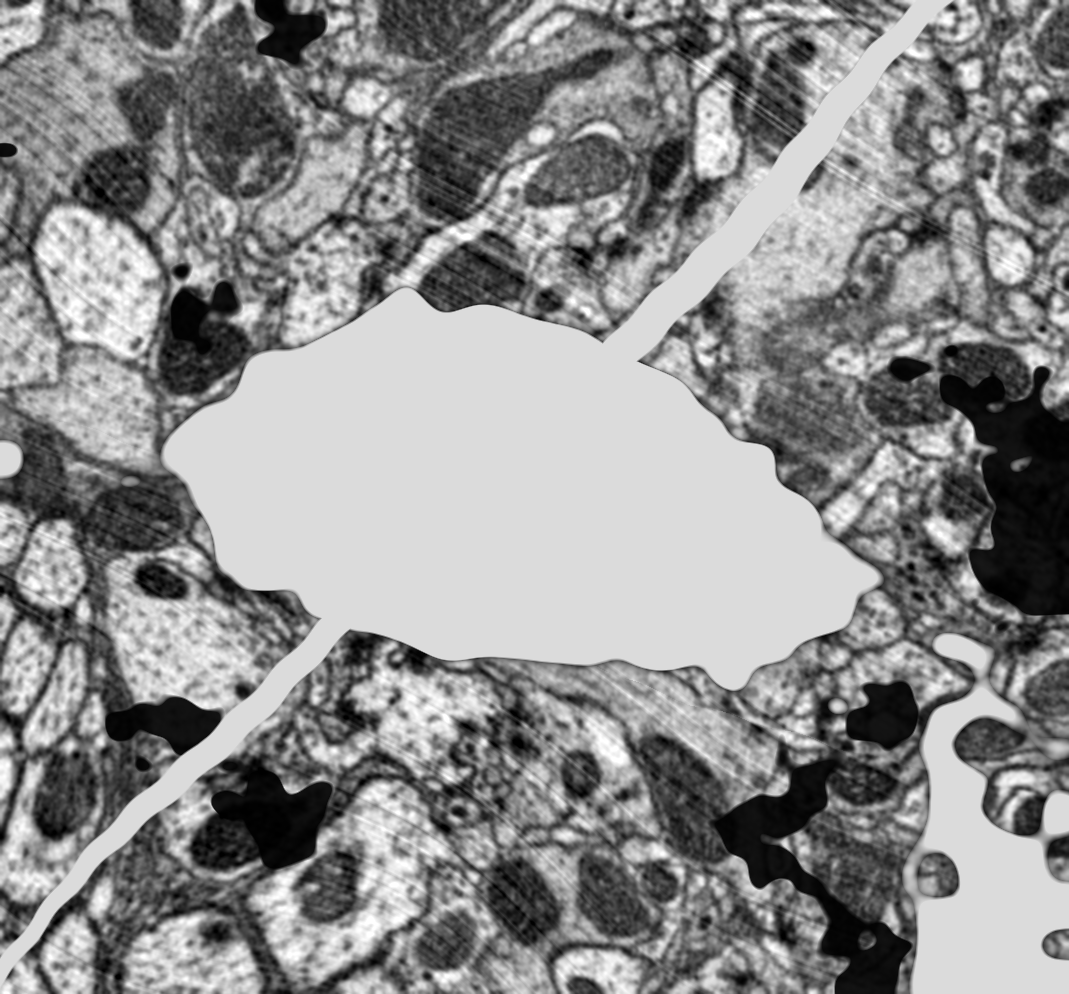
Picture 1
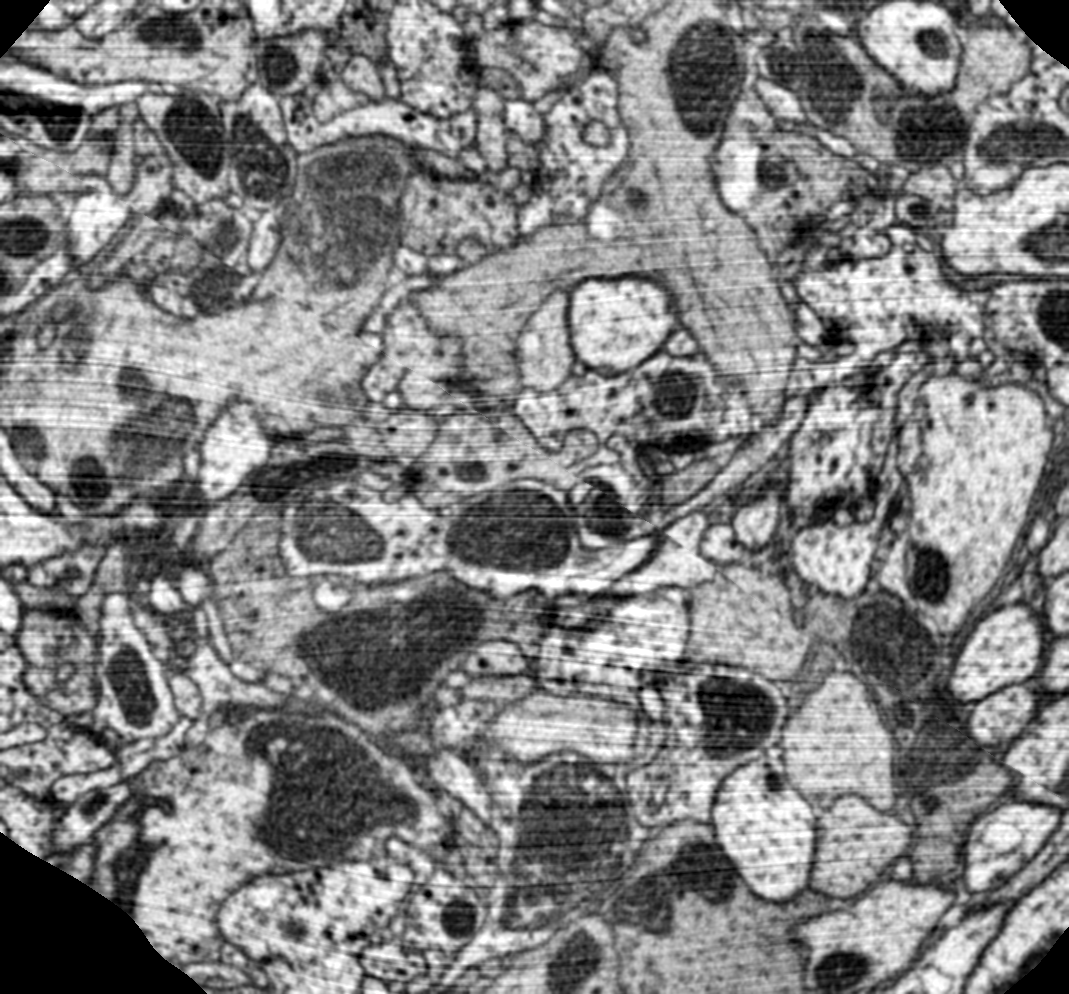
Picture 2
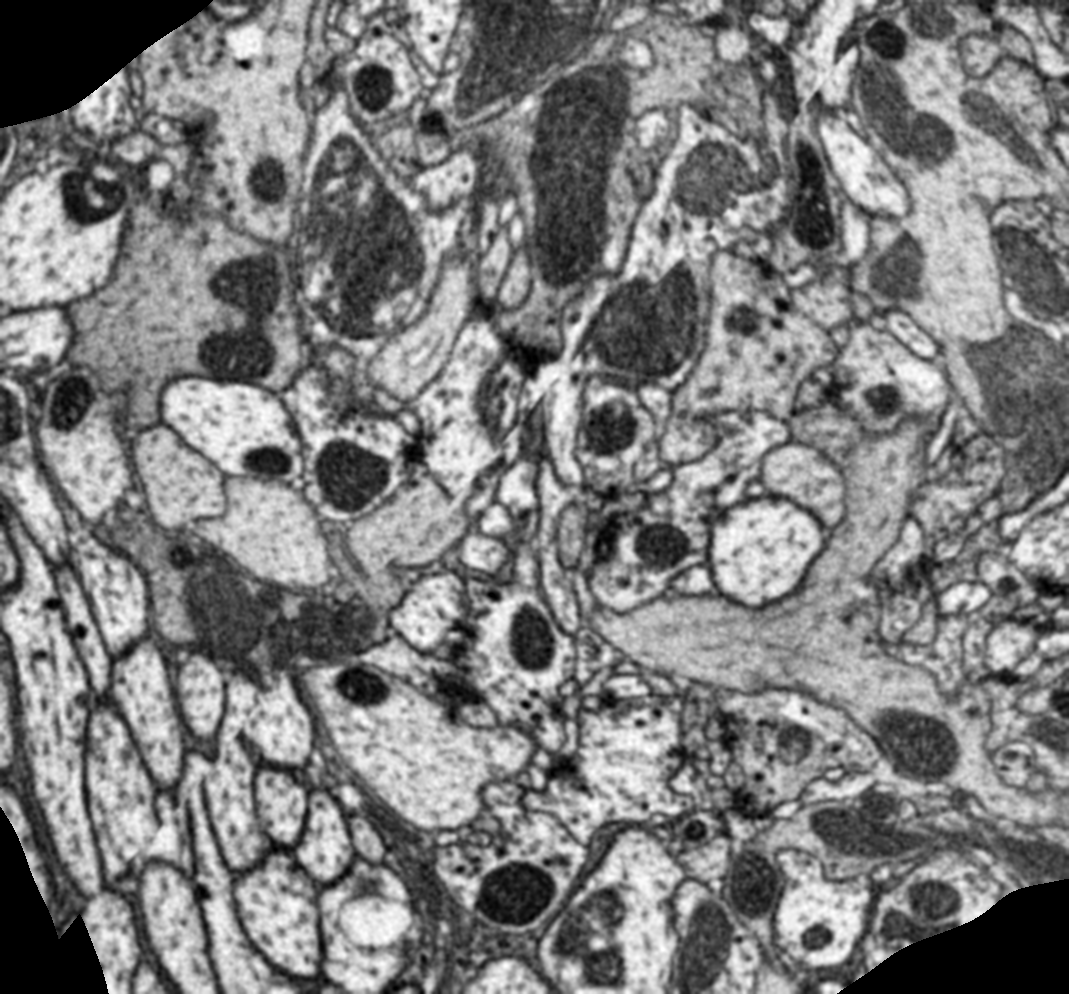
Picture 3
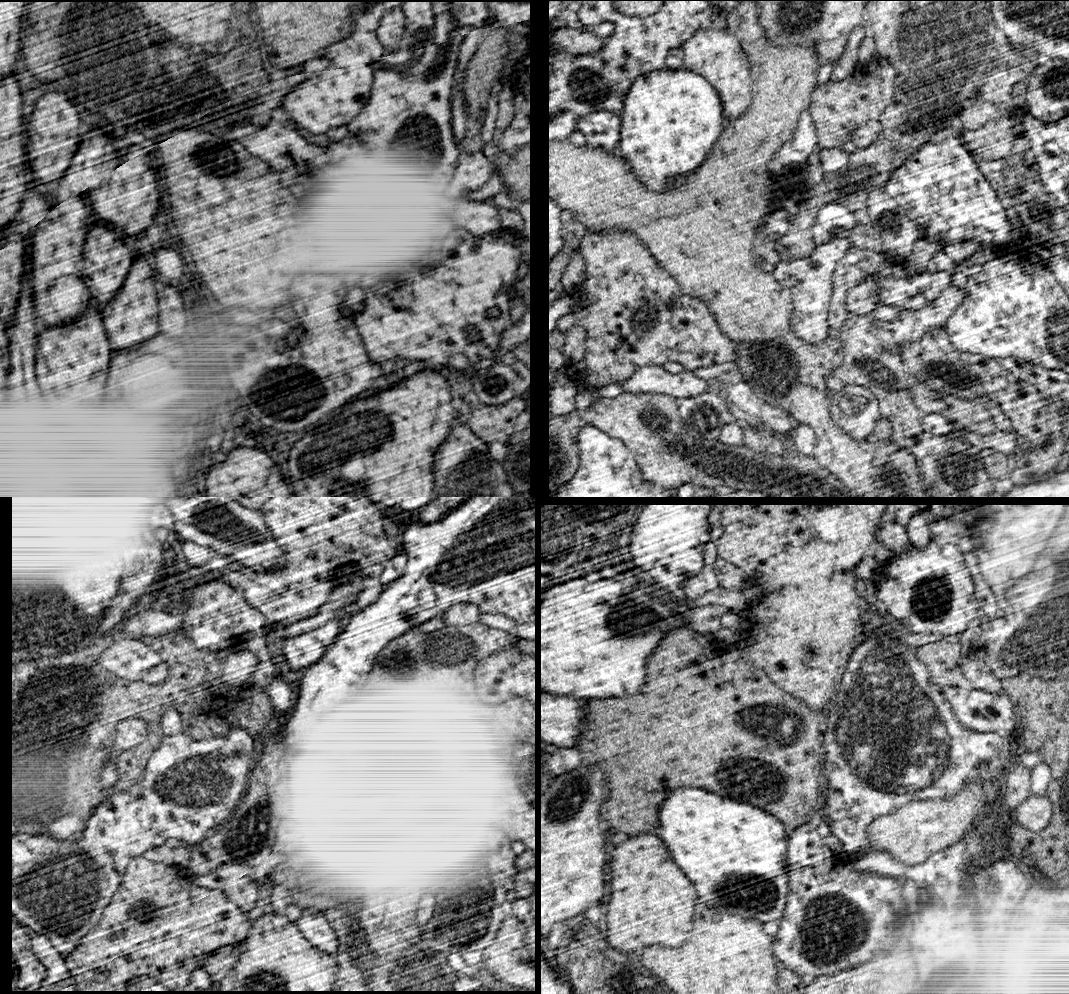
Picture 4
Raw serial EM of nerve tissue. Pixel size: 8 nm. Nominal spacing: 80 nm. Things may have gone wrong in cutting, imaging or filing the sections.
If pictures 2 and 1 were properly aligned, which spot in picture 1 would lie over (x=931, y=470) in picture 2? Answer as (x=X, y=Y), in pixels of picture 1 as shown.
(x=225, y=630)

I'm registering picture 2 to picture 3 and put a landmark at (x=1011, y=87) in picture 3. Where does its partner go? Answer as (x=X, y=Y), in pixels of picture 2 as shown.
(x=38, y=333)

